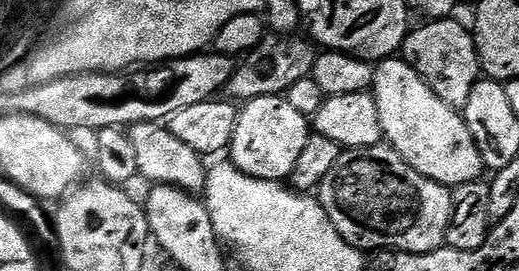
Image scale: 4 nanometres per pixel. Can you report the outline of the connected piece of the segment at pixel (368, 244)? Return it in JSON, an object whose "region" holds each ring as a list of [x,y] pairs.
{"region":[[[388,144],[368,146],[358,150],[345,150],[339,156],[335,168],[331,168],[331,172],[327,172],[327,176],[321,182],[319,201],[321,207],[327,212],[327,216],[331,216],[331,224],[335,224],[335,228],[339,228],[339,236],[343,236],[343,240],[347,240],[347,244],[356,246],[362,252],[380,252],[388,248],[403,254],[430,254],[445,246],[445,237],[453,219],[453,190],[419,172],[415,172],[415,168],[411,168],[411,164],[407,164],[407,160],[403,160],[403,156],[399,156],[399,152],[395,152]]]}

